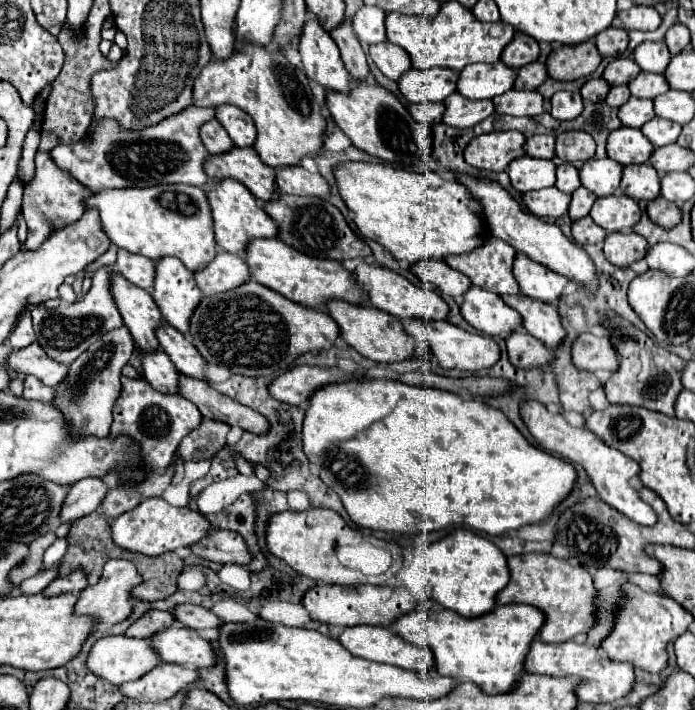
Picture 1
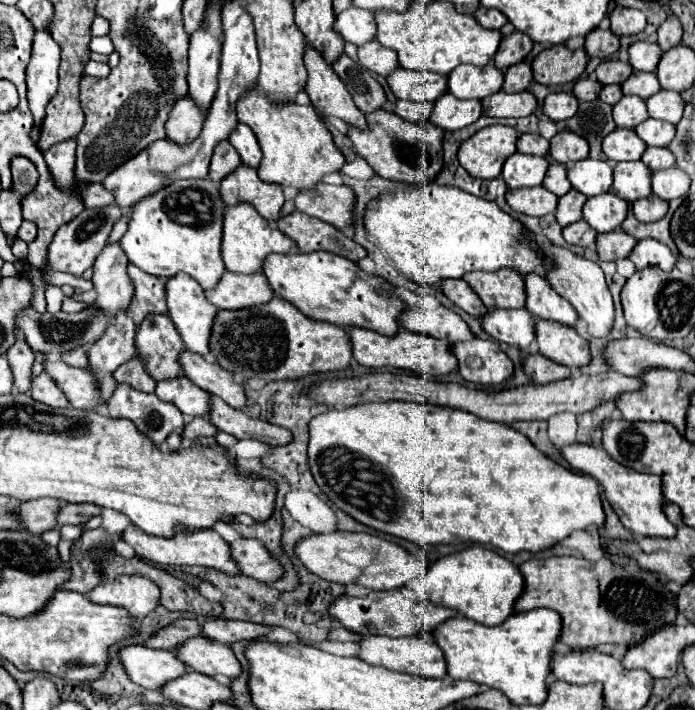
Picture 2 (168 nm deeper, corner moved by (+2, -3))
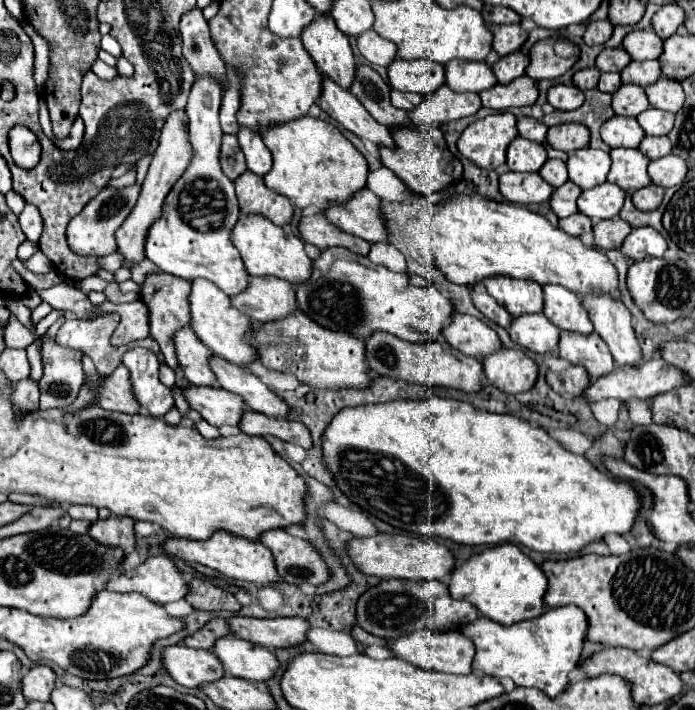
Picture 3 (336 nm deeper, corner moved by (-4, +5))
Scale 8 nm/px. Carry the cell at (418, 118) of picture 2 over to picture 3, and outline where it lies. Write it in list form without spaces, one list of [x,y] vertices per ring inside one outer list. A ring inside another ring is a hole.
[[[392,90],[390,102],[392,102],[392,106],[396,106],[396,108],[412,110],[412,108],[416,108],[416,106],[422,102],[422,96],[420,96],[420,94],[412,94],[412,92],[406,94],[406,92],[400,92],[400,90]]]

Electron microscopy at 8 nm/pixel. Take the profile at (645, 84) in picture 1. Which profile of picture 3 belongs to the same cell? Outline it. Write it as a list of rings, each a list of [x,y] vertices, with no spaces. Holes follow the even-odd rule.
[[[646,60],[646,62],[630,62],[622,72],[622,84],[638,84],[642,88],[654,84],[660,78],[660,64],[658,60]]]

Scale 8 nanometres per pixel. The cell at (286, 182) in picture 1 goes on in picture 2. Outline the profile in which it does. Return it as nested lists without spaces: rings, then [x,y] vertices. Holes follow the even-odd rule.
[[[318,182],[316,188],[298,190],[294,204],[296,210],[326,220],[338,230],[350,228],[352,224],[354,192],[348,186],[332,186],[326,182]]]

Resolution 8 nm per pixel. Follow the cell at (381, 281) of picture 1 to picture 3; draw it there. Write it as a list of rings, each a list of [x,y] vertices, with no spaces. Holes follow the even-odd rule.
[[[460,312],[452,316],[450,324],[444,328],[442,334],[452,348],[478,360],[484,360],[486,356],[502,348],[498,334],[488,324]]]

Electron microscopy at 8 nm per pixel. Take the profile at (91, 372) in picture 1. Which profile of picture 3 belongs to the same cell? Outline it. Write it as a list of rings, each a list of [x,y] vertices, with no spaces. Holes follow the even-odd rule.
[[[142,300],[122,304],[118,314],[122,320],[120,320],[120,324],[112,336],[114,346],[130,344],[130,342],[142,340],[150,334],[150,314],[148,314],[146,304],[142,304]]]

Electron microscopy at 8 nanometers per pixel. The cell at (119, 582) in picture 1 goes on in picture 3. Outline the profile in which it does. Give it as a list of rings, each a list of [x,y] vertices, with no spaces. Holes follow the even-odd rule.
[[[166,554],[148,558],[144,564],[130,570],[128,576],[114,576],[106,588],[114,592],[140,592],[158,604],[176,602],[188,594],[188,582]]]

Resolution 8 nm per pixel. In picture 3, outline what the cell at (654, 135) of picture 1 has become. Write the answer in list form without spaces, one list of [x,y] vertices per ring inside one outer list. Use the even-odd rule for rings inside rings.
[[[648,108],[636,120],[642,126],[642,130],[650,136],[666,136],[674,126],[674,114],[656,108]]]

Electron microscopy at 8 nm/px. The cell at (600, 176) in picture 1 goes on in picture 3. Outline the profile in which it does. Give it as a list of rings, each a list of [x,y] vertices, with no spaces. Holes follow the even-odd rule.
[[[582,148],[574,150],[568,160],[568,178],[580,186],[582,190],[594,188],[602,182],[606,182],[606,174],[610,170],[610,154],[602,150],[592,150],[592,148]]]

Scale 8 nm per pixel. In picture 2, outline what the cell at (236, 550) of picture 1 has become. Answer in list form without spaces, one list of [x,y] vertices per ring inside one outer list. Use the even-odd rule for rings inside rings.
[[[240,538],[232,542],[232,558],[244,576],[256,578],[260,582],[272,582],[282,576],[282,566],[268,554],[262,542]],[[240,542],[240,544],[238,544]]]

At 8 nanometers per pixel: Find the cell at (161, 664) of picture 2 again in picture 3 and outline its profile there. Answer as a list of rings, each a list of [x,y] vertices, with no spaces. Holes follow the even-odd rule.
[[[188,646],[166,648],[164,664],[170,676],[186,688],[200,688],[202,684],[216,682],[224,676],[222,662],[212,652]]]

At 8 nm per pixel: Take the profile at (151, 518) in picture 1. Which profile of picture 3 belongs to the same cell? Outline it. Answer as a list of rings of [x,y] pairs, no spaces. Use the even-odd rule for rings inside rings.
[[[216,532],[210,540],[184,540],[184,538],[170,538],[164,542],[164,550],[170,556],[176,558],[184,558],[190,562],[198,562],[204,564],[212,570],[218,570],[220,574],[228,576],[228,578],[236,578],[236,580],[244,580],[244,582],[254,582],[254,584],[278,584],[280,576],[276,572],[276,564],[274,564],[274,556],[272,552],[262,544],[262,542],[250,542],[250,540],[242,540],[238,536],[230,536],[228,532]]]

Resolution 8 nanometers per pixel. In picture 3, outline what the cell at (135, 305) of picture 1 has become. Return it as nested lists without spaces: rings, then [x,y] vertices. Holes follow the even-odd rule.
[[[186,326],[180,332],[176,332],[174,342],[176,342],[178,360],[186,378],[194,386],[218,386],[218,380],[210,370],[210,362],[208,362],[212,356],[212,350],[198,340],[192,328]]]

